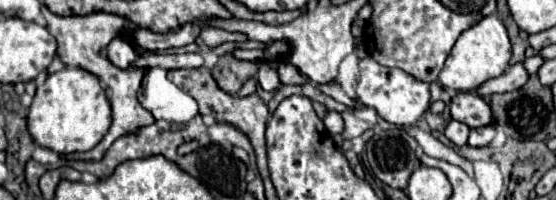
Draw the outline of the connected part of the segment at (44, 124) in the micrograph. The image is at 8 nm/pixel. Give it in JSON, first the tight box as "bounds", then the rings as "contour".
{"bounds":[28,68,110,154],"contour":[[[64,68],[48,76],[48,80],[38,86],[28,112],[28,130],[32,140],[58,154],[92,150],[108,132],[110,122],[110,102],[100,88],[98,78],[82,68]]]}

